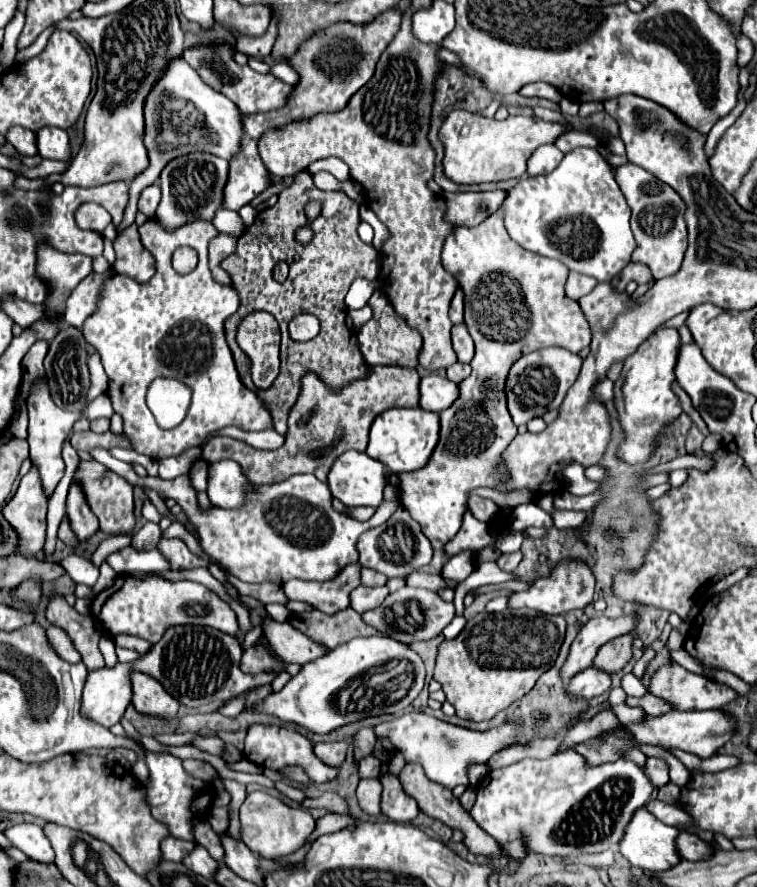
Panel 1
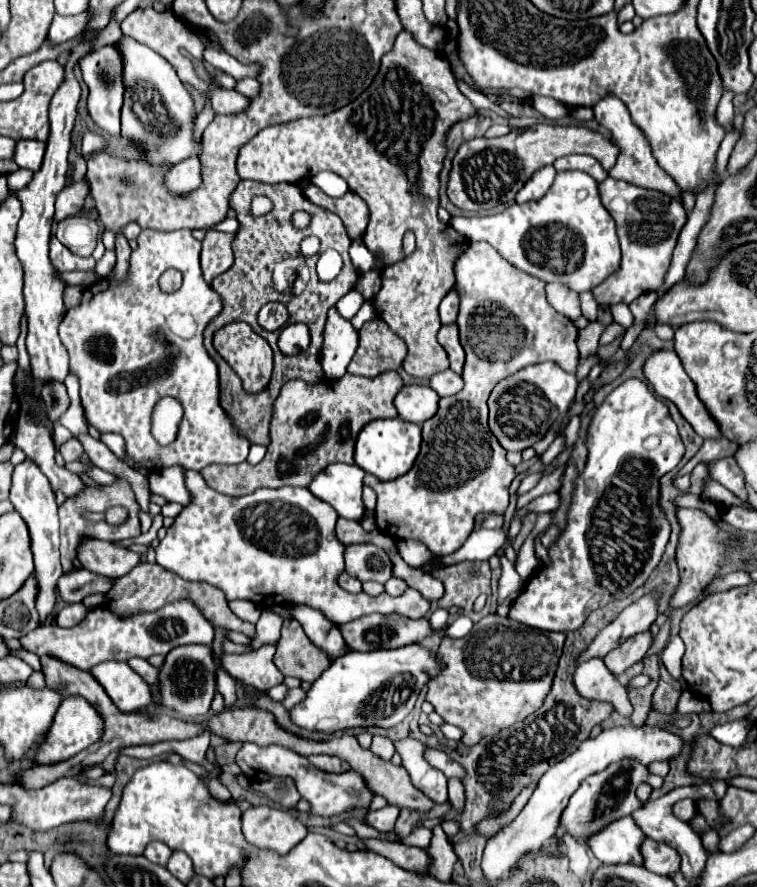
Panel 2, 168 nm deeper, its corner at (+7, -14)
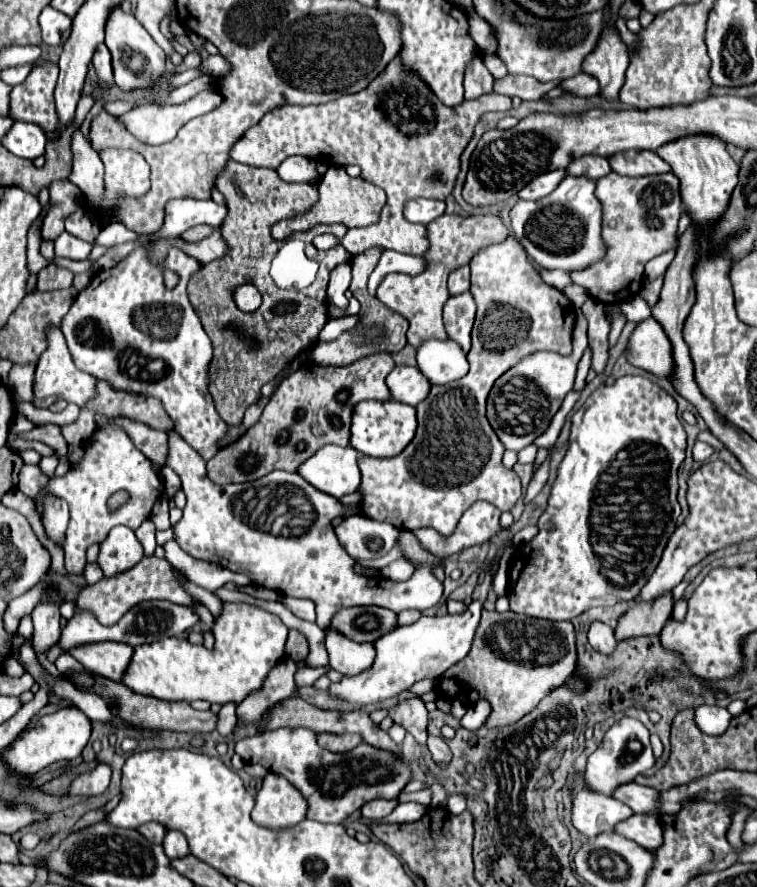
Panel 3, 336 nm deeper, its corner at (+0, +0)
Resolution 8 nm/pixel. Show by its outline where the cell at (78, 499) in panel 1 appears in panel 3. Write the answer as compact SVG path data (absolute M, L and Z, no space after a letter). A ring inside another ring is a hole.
M119 525L111 529L107 539L101 543L97 563L101 565L103 573L111 577L111 575L131 569L141 559L143 559L143 545L135 537L135 531Z

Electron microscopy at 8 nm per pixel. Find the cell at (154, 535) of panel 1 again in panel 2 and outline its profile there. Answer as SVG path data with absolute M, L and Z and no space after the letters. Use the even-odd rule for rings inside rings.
M86 569L72 571L70 575L60 577L58 595L66 603L80 603L84 597L94 593L108 593L112 587L112 579L104 579L102 575L92 575Z

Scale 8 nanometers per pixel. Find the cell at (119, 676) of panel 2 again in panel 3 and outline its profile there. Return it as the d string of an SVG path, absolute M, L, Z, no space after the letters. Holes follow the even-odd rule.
M107 641L99 645L81 645L71 649L69 653L91 673L103 675L113 681L121 681L123 673L127 671L127 665L131 663L133 647Z

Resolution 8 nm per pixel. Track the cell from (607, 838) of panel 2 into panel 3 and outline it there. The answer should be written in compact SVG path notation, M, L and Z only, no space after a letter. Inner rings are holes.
M587 787L575 793L573 825L589 839L595 839L599 833L613 833L615 825L631 815L631 807L613 797L591 793Z

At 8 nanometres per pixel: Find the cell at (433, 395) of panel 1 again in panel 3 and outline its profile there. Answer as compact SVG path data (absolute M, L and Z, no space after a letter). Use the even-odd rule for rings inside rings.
M395 367L387 377L387 387L391 389L395 401L411 407L425 401L427 393L431 391L431 383L427 377L423 377L423 373L419 373L417 367Z

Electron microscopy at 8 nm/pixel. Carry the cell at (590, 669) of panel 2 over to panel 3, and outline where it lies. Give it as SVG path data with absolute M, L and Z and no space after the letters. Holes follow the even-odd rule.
M593 623L591 629L589 629L589 643L595 651L607 655L607 653L613 653L615 651L615 637L613 637L613 629L605 623Z

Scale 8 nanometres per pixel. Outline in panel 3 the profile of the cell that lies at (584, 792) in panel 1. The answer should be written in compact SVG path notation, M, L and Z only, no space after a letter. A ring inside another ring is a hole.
M623 717L605 733L605 739L599 745L599 749L593 755L589 755L585 769L585 785L595 793L613 797L619 785L633 783L637 775L643 775L653 767L655 767L655 757L649 743L649 729L633 717Z

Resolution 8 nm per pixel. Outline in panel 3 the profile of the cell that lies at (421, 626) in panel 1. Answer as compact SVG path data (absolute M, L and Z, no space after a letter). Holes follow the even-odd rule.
M349 607L335 613L331 625L339 629L343 635L351 637L359 643L377 641L385 633L393 631L397 625L397 615L391 609L383 607Z

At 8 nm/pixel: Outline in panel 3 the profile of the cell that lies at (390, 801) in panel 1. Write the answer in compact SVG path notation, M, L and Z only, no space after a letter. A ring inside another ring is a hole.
M373 799L361 807L361 815L369 819L381 819L397 807L397 799Z

